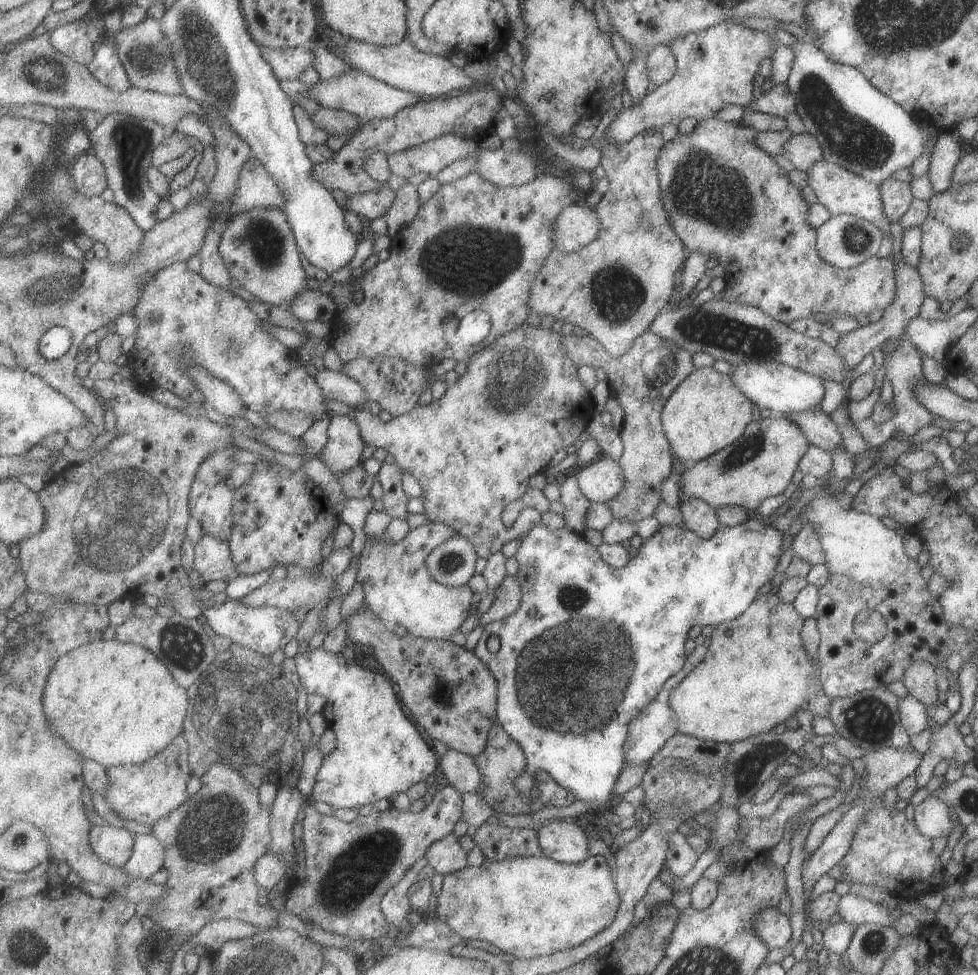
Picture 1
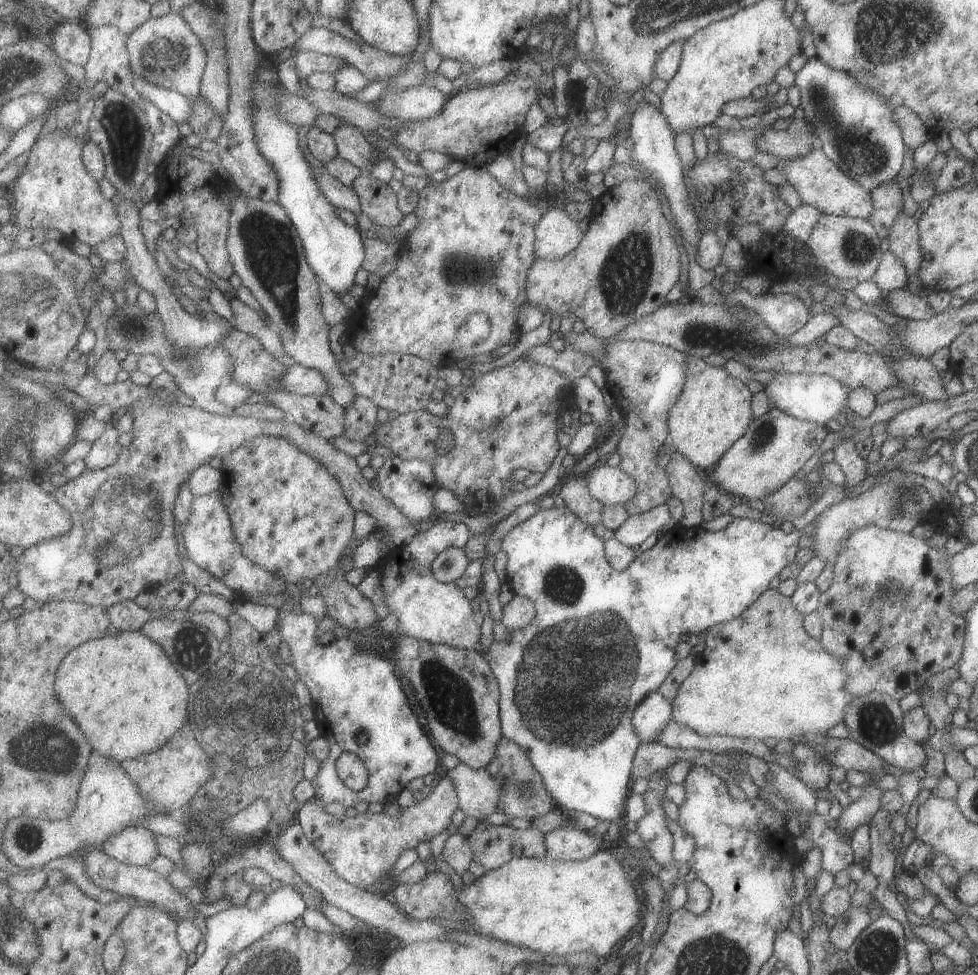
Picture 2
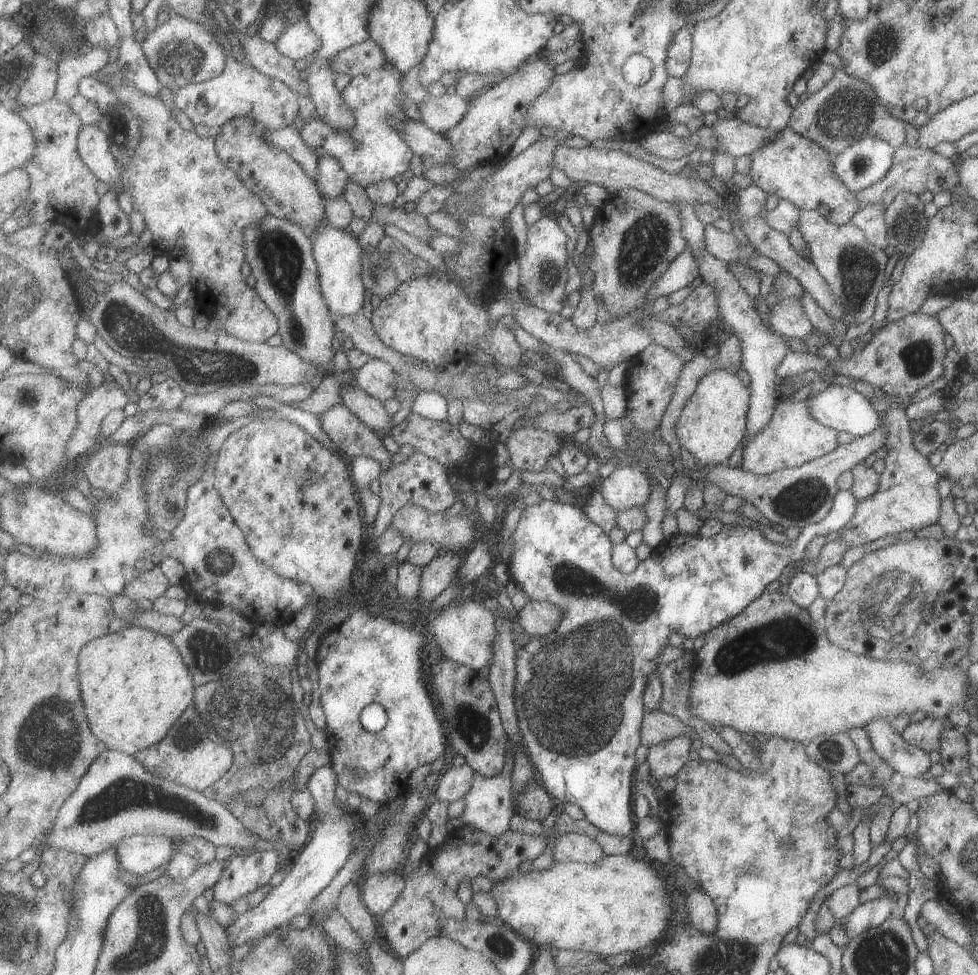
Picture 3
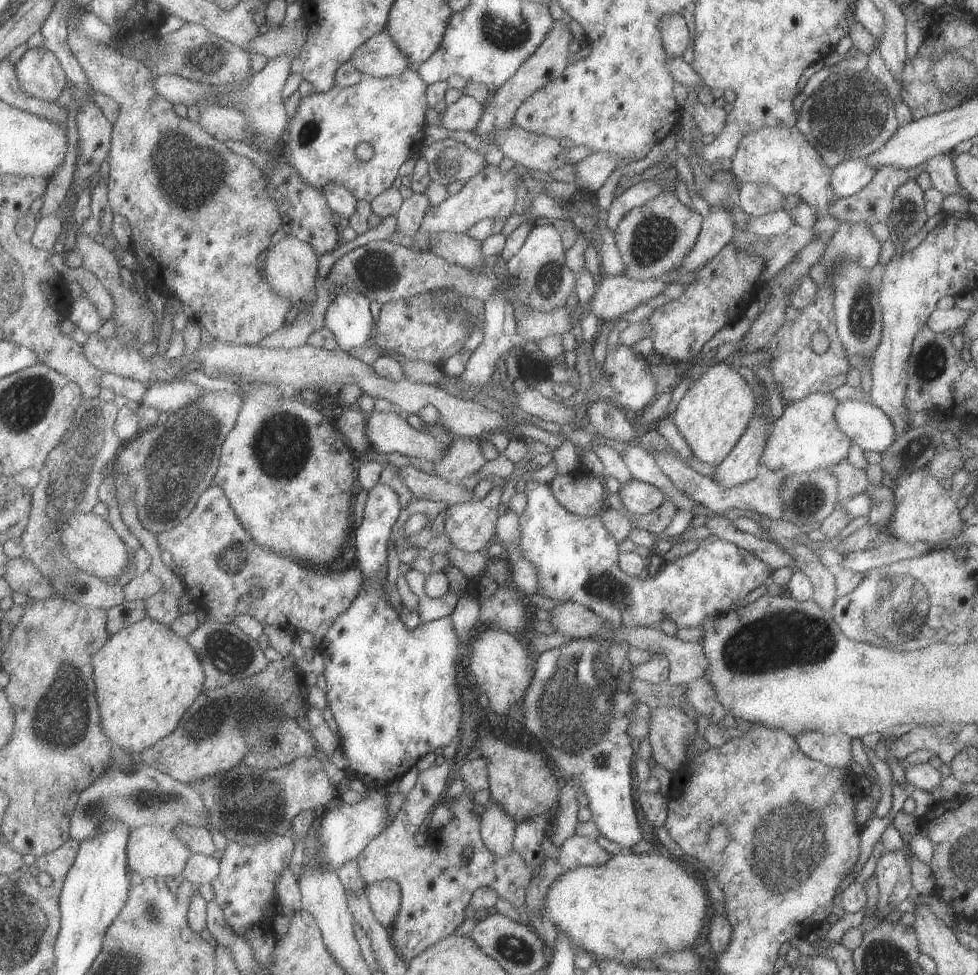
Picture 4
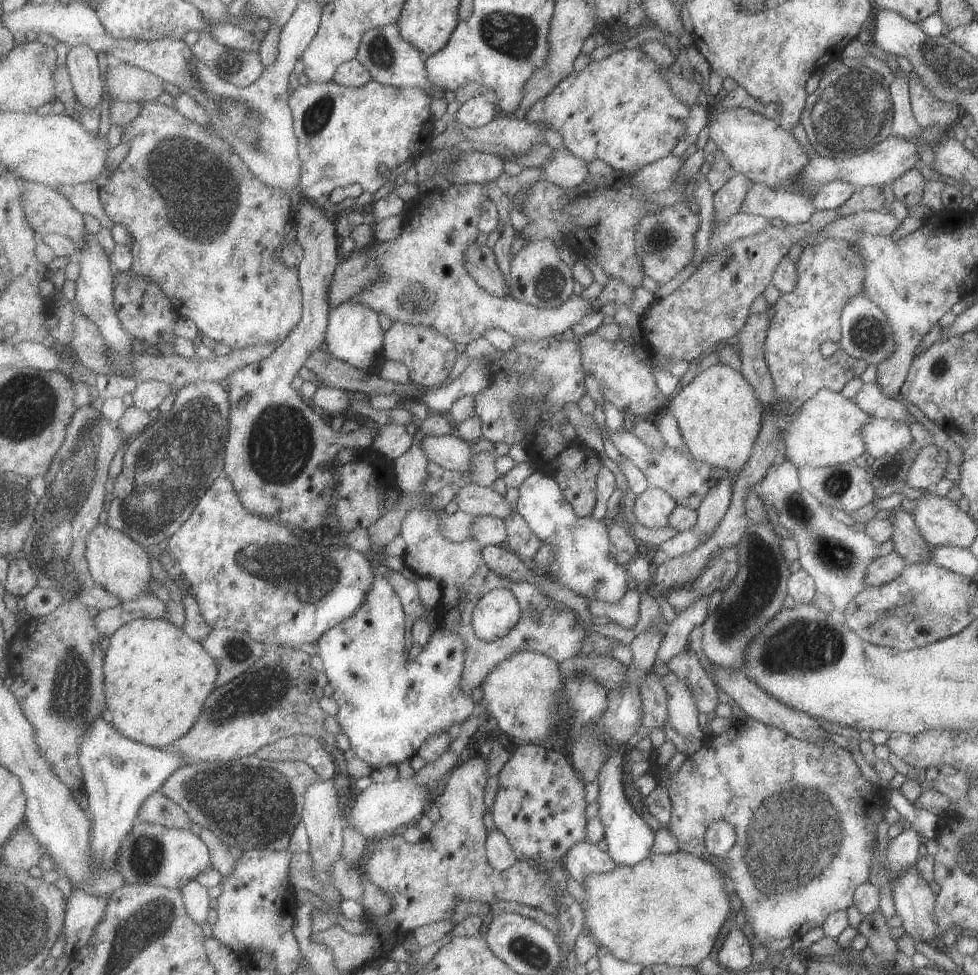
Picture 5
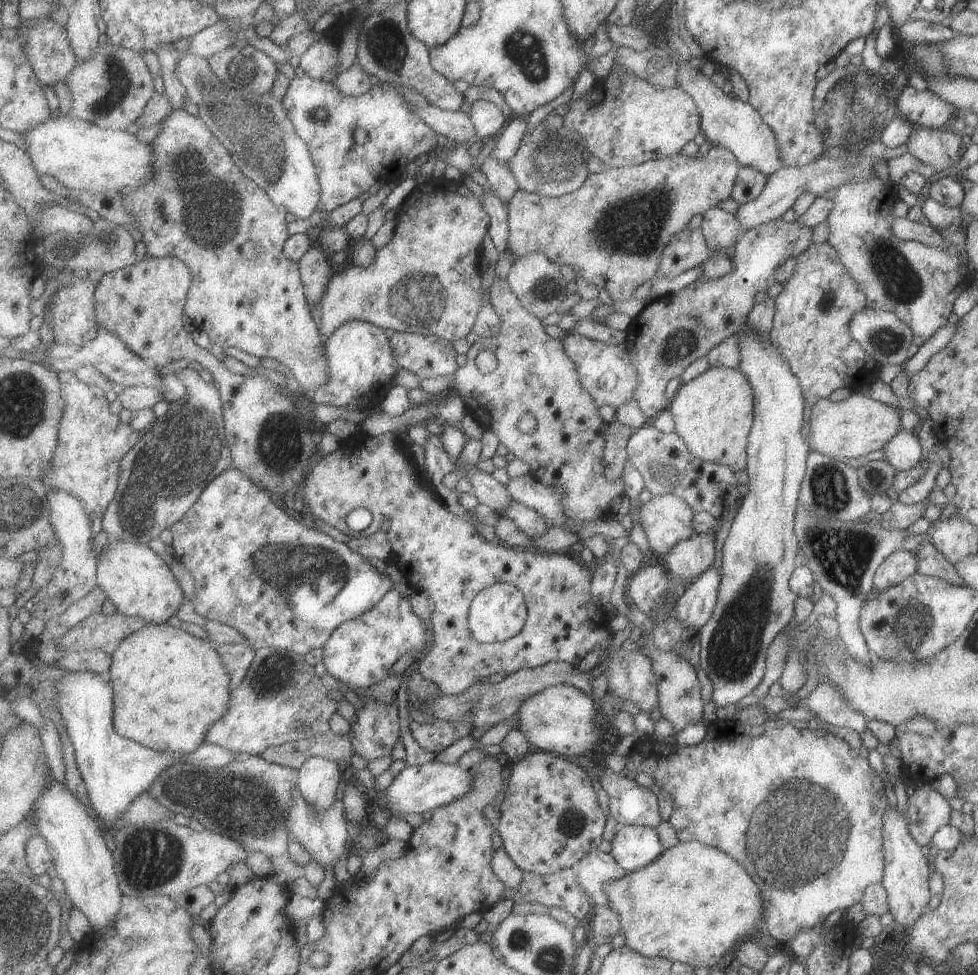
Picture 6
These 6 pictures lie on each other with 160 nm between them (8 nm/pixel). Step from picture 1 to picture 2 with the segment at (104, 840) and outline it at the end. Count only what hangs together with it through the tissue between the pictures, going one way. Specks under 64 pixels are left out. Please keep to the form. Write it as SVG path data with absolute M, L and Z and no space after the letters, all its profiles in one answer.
M127 827L105 840L102 849L128 865L145 866L159 855L156 833L143 827Z

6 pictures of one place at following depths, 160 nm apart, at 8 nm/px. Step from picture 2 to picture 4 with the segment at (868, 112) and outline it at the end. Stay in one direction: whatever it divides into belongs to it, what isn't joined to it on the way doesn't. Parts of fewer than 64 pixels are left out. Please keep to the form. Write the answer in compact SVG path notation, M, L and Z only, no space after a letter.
M866 157L843 159L832 168L830 187L836 198L859 192L873 179L876 170L866 163Z

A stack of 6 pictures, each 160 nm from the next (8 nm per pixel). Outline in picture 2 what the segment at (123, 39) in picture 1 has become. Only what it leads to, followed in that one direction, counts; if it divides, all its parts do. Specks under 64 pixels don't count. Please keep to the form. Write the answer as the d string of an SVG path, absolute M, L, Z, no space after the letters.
M179 12L152 17L127 39L132 70L157 86L177 91L189 100L200 96L201 83L208 67L208 54L200 36Z

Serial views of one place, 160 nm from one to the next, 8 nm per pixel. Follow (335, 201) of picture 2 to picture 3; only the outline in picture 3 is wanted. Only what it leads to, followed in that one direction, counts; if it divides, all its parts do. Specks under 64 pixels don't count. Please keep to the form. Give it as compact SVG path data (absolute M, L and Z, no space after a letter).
M292 126L278 130L268 130L264 127L263 130L265 130L263 132L265 140L291 154L293 159L305 168L309 176L316 182L319 181L320 158L311 150L311 146L304 142L299 130L295 130Z

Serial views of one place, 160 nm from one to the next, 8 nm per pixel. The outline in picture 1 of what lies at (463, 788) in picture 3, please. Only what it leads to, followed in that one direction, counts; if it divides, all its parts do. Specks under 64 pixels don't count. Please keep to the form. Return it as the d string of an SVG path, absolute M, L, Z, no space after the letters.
M445 786L439 791L432 791L433 800L420 813L409 810L397 810L392 807L384 811L372 812L370 815L359 815L355 820L342 821L334 814L323 815L312 801L306 804L303 820L303 844L305 846L305 878L298 882L293 878L289 884L285 911L298 916L303 923L310 923L315 928L347 937L352 942L362 942L366 939L377 939L383 943L389 936L391 923L382 909L383 897L399 884L410 868L426 856L432 844L449 836L457 822L464 818L464 798L451 786Z

